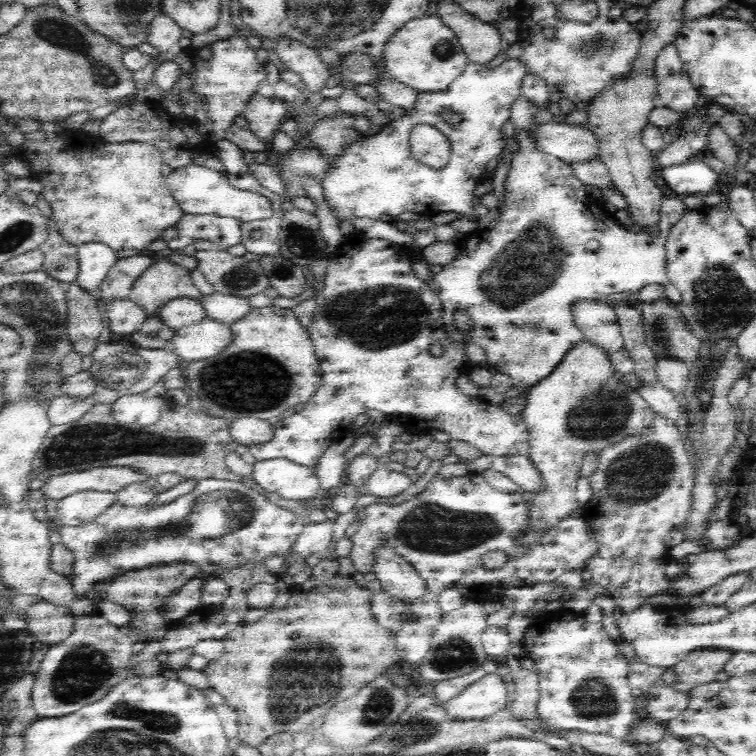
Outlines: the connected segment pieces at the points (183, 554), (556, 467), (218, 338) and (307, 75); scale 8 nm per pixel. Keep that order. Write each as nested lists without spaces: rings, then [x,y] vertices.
[[[208,477],[197,481],[192,492],[180,496],[172,504],[146,506],[146,508],[126,508],[116,502],[84,526],[62,526],[58,530],[61,529],[62,543],[75,556],[70,580],[72,580],[78,594],[82,594],[86,588],[90,588],[94,582],[98,582],[102,578],[110,578],[114,574],[120,574],[120,572],[126,572],[132,568],[142,568],[144,564],[178,560],[195,562],[204,573],[216,573],[217,578],[222,579],[230,587],[230,596],[222,602],[220,612],[216,612],[216,616],[208,616],[208,620],[200,622],[200,626],[210,624],[212,628],[200,628],[200,626],[198,628],[186,628],[186,622],[182,620],[178,626],[168,630],[160,640],[146,644],[143,649],[144,652],[132,654],[128,664],[130,671],[132,666],[138,666],[140,662],[156,660],[160,654],[162,654],[160,658],[164,658],[164,654],[170,654],[180,649],[194,648],[198,642],[204,642],[204,640],[222,640],[224,636],[228,636],[228,632],[242,626],[244,616],[248,612],[246,590],[252,584],[276,582],[275,576],[268,574],[267,570],[261,567],[261,559],[272,556],[272,554],[288,556],[292,543],[305,525],[306,521],[302,517],[288,509],[282,509],[274,502],[266,499],[262,490],[248,487],[242,481],[232,482],[231,480]]]
[[[580,342],[569,351],[558,368],[531,388],[526,394],[526,409],[521,417],[526,423],[529,449],[527,455],[536,467],[540,484],[532,491],[532,500],[527,501],[527,523],[515,534],[513,543],[524,553],[532,553],[536,546],[542,544],[544,536],[556,528],[566,516],[577,509],[575,482],[579,475],[581,460],[590,451],[599,453],[607,444],[640,432],[641,428],[652,422],[654,413],[642,400],[636,389],[619,380],[610,368],[609,357],[600,348],[586,342]]]
[[[210,318],[190,326],[184,326],[184,328],[176,330],[175,334],[176,339],[171,349],[186,362],[198,362],[218,356],[232,345],[235,338],[231,324],[212,320]]]
[[[278,40],[275,52],[288,72],[294,72],[306,87],[306,92],[320,95],[333,71],[320,59],[317,50],[293,40]]]

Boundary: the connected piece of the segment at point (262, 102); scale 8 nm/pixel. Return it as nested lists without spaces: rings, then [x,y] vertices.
[[[255,94],[244,107],[242,116],[248,122],[249,131],[258,140],[267,143],[289,114],[284,100]]]

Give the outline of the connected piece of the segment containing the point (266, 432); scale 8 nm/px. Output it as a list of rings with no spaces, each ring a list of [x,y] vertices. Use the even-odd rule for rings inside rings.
[[[244,417],[230,423],[229,433],[236,444],[251,447],[268,442],[272,438],[273,428],[268,422]]]

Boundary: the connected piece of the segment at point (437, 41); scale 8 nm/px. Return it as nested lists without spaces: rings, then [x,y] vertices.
[[[433,11],[404,24],[390,38],[384,59],[393,78],[420,93],[448,90],[470,63],[456,33]]]

